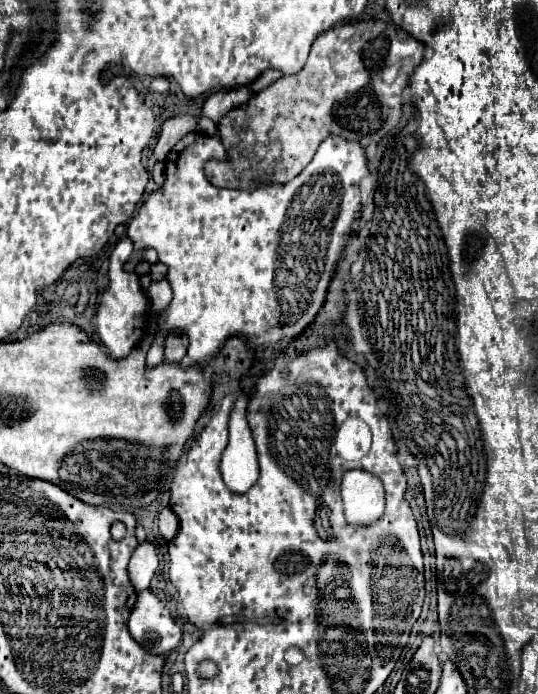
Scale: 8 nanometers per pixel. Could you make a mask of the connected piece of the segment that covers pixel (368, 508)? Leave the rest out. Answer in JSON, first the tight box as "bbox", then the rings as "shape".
{"bbox":[342,470,384,524],"shape":[[[348,470],[342,478],[344,514],[350,524],[370,524],[384,512],[384,488],[380,478],[366,470]]]}

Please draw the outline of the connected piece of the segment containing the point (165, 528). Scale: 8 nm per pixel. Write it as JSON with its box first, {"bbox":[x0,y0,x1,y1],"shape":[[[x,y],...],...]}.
{"bbox":[158,506,178,540],"shape":[[[168,506],[158,516],[158,528],[160,528],[160,534],[166,540],[172,540],[176,536],[176,532],[178,532],[178,518],[176,518],[176,514]]]}

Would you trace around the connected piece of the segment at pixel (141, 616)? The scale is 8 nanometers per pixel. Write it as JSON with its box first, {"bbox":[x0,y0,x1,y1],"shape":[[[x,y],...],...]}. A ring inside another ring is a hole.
{"bbox":[128,590,182,654],"shape":[[[142,590],[138,594],[138,600],[136,600],[132,614],[130,614],[130,620],[128,620],[128,628],[130,628],[130,634],[152,654],[166,654],[172,648],[176,648],[182,640],[182,628],[176,626],[176,620],[170,614],[170,610],[150,590]]]}

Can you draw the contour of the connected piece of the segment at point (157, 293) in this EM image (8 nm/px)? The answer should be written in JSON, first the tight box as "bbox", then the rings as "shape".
{"bbox":[148,280,172,314],"shape":[[[166,280],[152,282],[148,288],[148,300],[150,300],[150,306],[160,314],[160,310],[164,310],[164,306],[168,306],[168,302],[172,300],[172,290],[168,282]]]}

